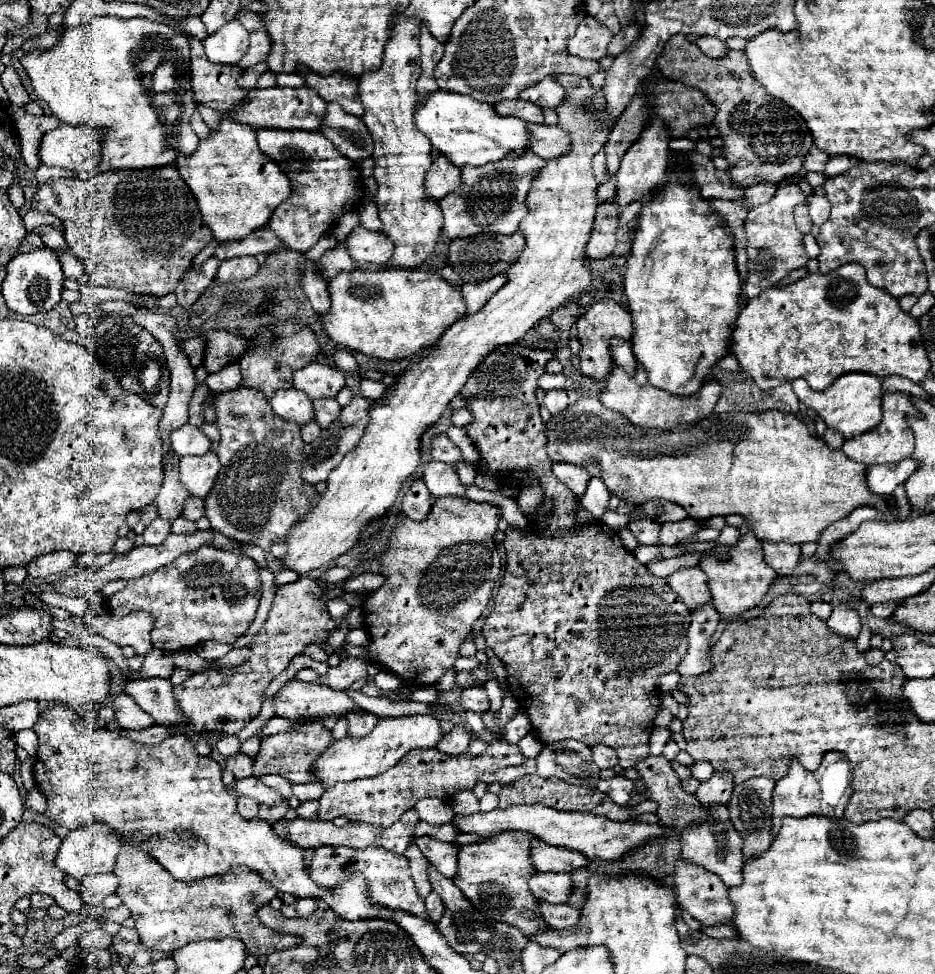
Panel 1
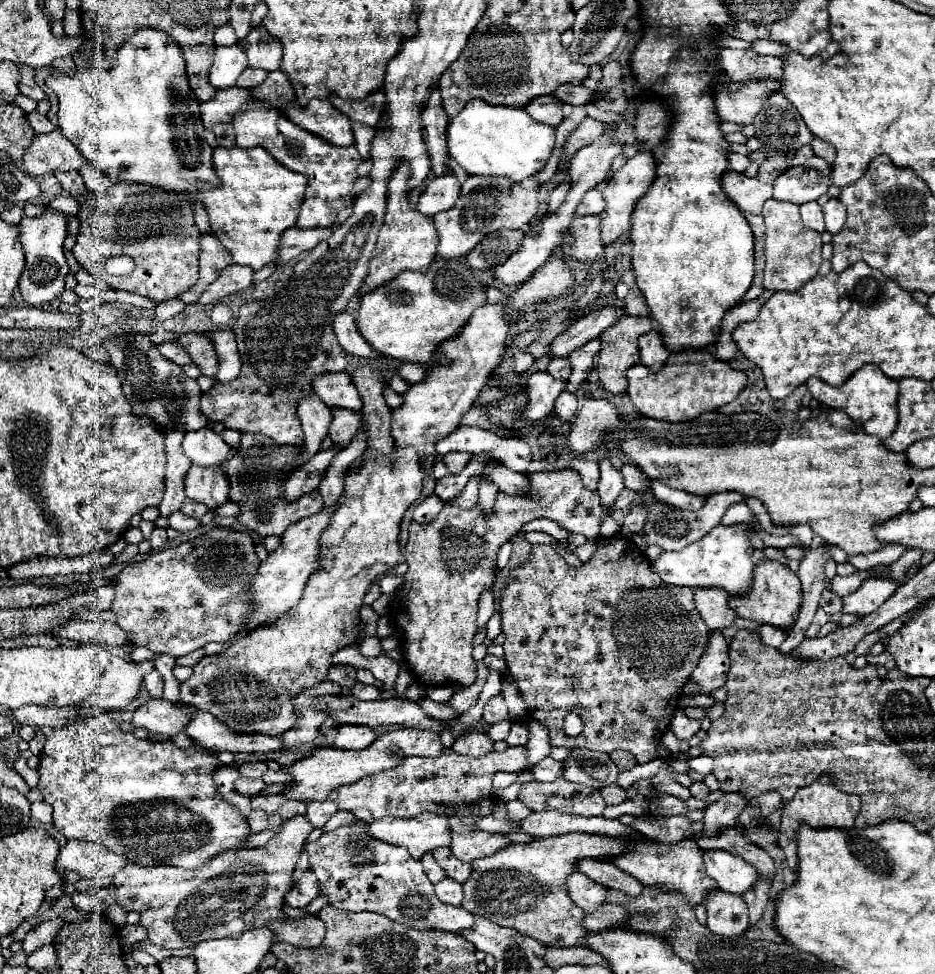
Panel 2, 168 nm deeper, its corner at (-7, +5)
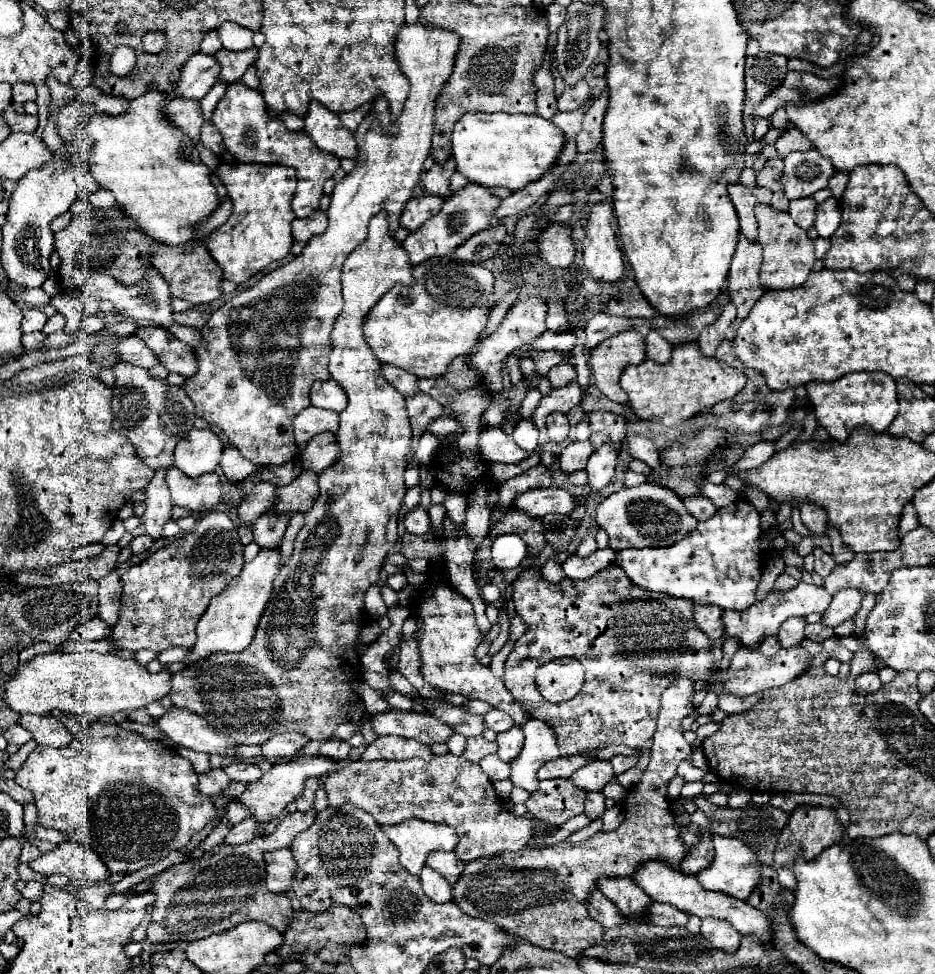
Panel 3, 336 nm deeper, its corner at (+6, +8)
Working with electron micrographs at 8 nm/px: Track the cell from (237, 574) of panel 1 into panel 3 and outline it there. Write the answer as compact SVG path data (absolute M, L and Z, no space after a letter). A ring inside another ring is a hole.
M207 512L191 534L159 548L121 576L121 616L119 624L113 628L113 640L133 652L163 652L173 646L193 648L197 640L197 620L203 616L209 600L217 596L229 580L239 576L241 568L243 546L237 526L225 512Z

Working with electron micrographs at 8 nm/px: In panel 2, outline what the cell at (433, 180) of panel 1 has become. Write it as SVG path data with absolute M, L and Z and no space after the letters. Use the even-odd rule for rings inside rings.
M444 169L442 175L434 175L426 181L426 191L418 199L418 211L424 215L436 215L438 211L450 209L460 195L460 183L456 175Z

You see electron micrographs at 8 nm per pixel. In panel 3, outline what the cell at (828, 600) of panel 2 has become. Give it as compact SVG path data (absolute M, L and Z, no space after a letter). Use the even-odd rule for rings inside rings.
M801 582L795 590L785 592L785 594L777 594L777 592L769 592L767 598L763 602L755 602L749 610L745 612L723 612L723 626L725 626L725 636L739 640L741 646L745 648L759 648L759 644L767 638L767 636L775 636L777 628L791 616L807 616L811 612L825 612L827 606L831 604L831 594L823 588L823 586L815 586L815 584L805 584Z

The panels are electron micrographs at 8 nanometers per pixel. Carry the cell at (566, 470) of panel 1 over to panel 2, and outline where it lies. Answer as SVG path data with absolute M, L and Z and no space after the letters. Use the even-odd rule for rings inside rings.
M574 457L569 460L569 467L576 470L582 482L590 491L596 491L600 479L599 462L587 458Z

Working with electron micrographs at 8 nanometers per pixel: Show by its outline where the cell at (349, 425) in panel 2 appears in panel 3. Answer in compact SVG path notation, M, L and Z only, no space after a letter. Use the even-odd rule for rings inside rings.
M323 432L323 434L313 436L307 442L307 448L299 456L299 460L305 470L313 470L313 472L321 474L323 470L327 470L329 466L335 464L337 456L339 456L337 452L339 452L339 444L337 444L335 434Z

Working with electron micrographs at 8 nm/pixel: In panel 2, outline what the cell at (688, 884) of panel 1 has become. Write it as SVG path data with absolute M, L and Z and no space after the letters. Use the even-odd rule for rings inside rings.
M712 889L706 897L704 897L704 907L708 913L708 929L724 935L724 937L732 937L732 935L740 935L746 931L748 927L748 909L746 903L742 899L742 895L736 893L728 893L722 889Z

